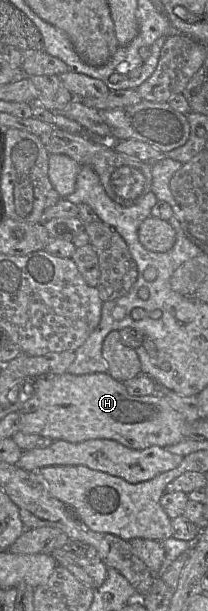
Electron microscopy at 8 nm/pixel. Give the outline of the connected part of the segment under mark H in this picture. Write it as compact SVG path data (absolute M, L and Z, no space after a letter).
M65 372L59 375L45 375L34 378L32 387L33 394L24 401L20 409L20 431L25 434L38 434L52 440L64 440L71 443L91 439L112 439L135 450L151 446L164 448L185 439L185 418L163 396L159 394L130 395L124 383L114 379L108 372L85 375L74 375Z

